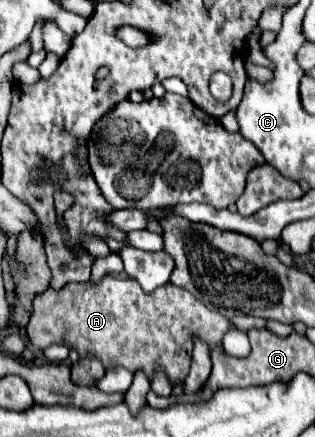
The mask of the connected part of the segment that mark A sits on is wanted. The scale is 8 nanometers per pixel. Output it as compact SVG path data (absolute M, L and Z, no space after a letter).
M106 276L100 282L72 282L62 290L48 288L34 298L34 308L26 334L36 348L64 344L80 356L94 354L108 366L124 366L130 372L142 370L152 378L154 370L164 370L178 384L190 368L190 336L202 336L214 348L232 324L218 312L206 308L190 292L164 284L146 294L132 278Z

